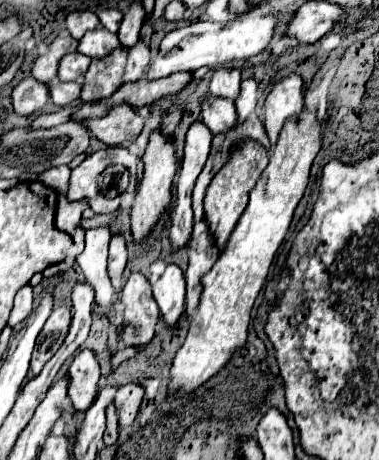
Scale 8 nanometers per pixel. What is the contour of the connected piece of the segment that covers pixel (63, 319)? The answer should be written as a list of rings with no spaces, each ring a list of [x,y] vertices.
[[[56,307],[52,315],[48,317],[42,333],[38,335],[30,369],[34,375],[38,375],[44,367],[44,363],[58,351],[58,347],[64,343],[64,337],[70,329],[70,319],[72,319],[72,309],[70,307]]]

